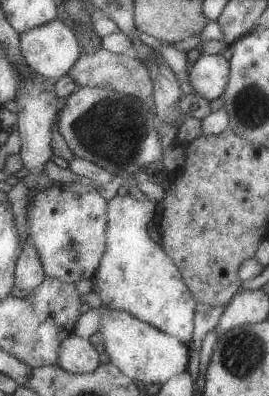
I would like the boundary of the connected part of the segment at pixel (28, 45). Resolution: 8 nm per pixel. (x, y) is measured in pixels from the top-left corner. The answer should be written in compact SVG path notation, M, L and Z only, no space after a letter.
M59 17L51 23L35 27L20 34L20 44L27 64L43 77L58 80L69 74L83 53L82 45L72 27Z

